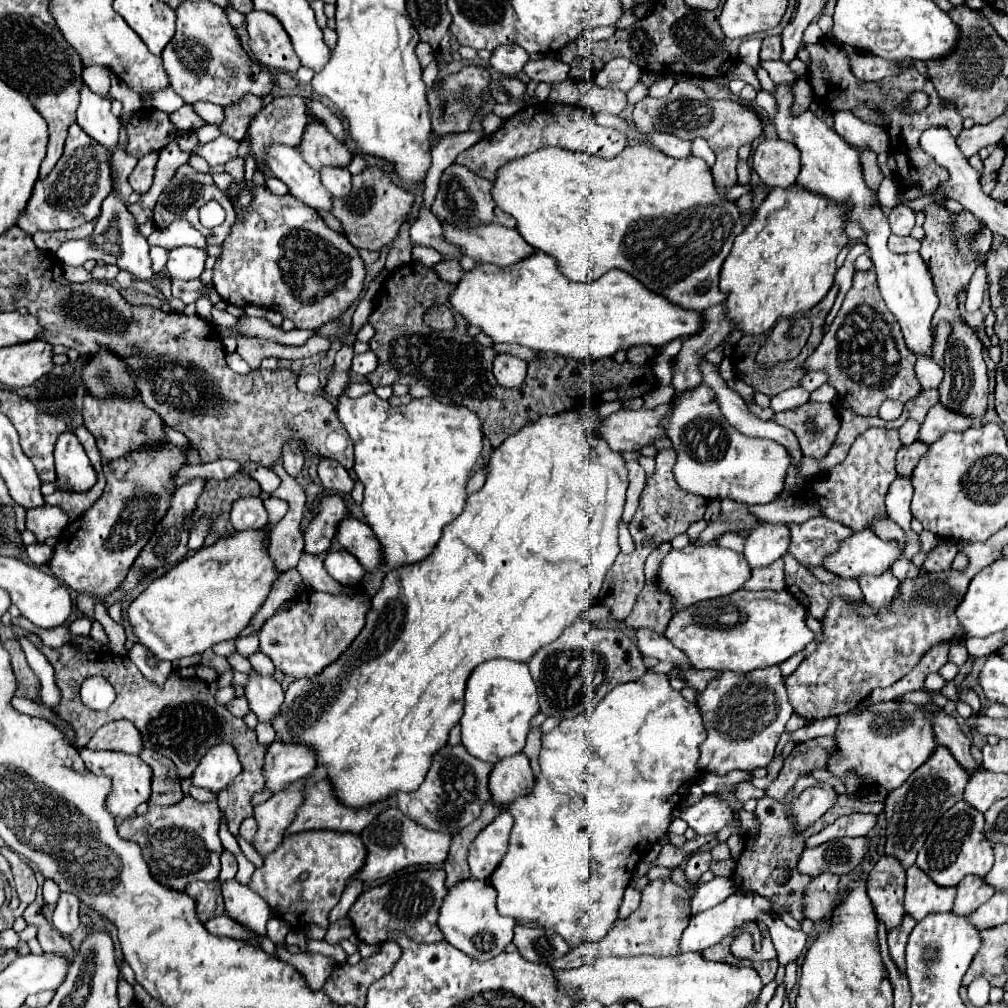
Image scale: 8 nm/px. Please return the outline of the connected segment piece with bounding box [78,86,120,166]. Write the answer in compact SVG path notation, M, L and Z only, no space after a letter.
M84 86L78 108L78 124L90 138L94 138L108 150L108 164L112 166L112 152L118 144L120 122L110 112L110 102L112 102L110 98L102 98L90 92L88 86Z

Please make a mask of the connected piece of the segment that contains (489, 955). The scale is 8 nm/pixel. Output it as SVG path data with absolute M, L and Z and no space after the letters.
M468 878L458 882L448 890L448 896L440 908L438 926L444 934L444 940L454 948L462 950L478 962L492 960L504 952L506 944L512 942L512 920L510 916L500 916L496 910L496 892L488 882Z

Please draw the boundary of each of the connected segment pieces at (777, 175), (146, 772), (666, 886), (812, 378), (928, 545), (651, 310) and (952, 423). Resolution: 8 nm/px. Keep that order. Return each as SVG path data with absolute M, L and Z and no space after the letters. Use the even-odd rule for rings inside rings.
M762 140L752 152L752 168L768 188L786 188L798 178L800 152L792 142Z
M82 748L78 750L84 764L86 764L86 770L90 770L92 774L96 776L108 776L112 780L112 792L108 794L106 798L106 810L118 818L118 820L124 820L124 818L130 818L136 808L146 802L150 798L150 766L144 764L138 756L126 756L122 752L90 752L88 748Z
M654 880L648 882L648 886L642 890L642 902L636 912L632 912L628 918L616 920L610 932L590 948L584 950L582 946L572 948L562 960L554 960L550 964L552 968L578 968L582 966L584 958L590 956L636 956L636 954L652 954L652 956L678 956L680 954L680 938L686 930L686 924L690 920L690 892L672 880Z
M810 372L804 376L802 380L802 386L808 390L808 392L814 392L816 388L820 388L824 382L826 382L826 372Z
M922 532L920 534L920 552L930 552L934 546L938 544L938 536L934 536L932 532Z
M534 252L530 258L510 268L482 264L466 272L464 278L456 284L450 302L454 310L466 318L468 324L482 328L482 332L486 332L494 342L522 344L536 352L554 352L564 358L598 360L604 356L614 356L618 350L630 350L634 346L646 344L662 348L676 338L688 338L698 334L704 326L704 312L678 308L660 294L650 292L642 282L638 282L628 272L610 270L590 284L570 282L562 272L558 272L558 264L554 262L554 258L542 252Z
M936 404L930 408L924 424L920 426L918 440L930 446L946 432L964 432L970 426L972 426L972 420L966 420L966 416L956 416L948 408L942 408L942 404Z

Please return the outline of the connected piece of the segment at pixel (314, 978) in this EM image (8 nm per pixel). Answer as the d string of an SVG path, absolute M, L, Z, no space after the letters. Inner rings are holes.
M278 946L278 958L290 966L294 966L306 980L310 990L322 990L324 982L328 980L332 968L336 968L334 960L322 956L322 954L310 954L310 952L300 952L300 954L288 954L286 946Z

